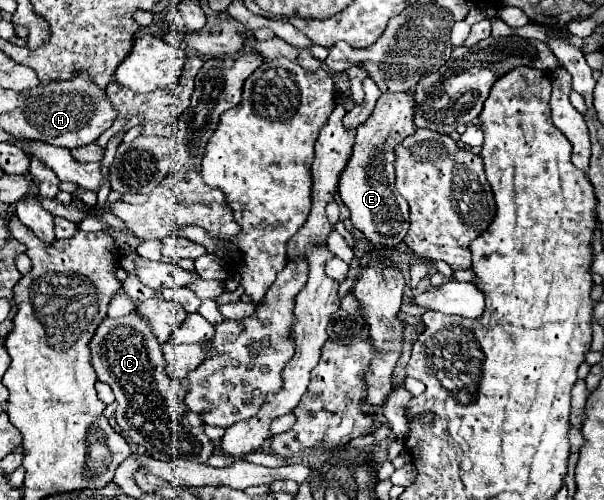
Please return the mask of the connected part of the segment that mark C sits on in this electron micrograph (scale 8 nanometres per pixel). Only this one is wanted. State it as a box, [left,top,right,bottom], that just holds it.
[88,310,214,462]

